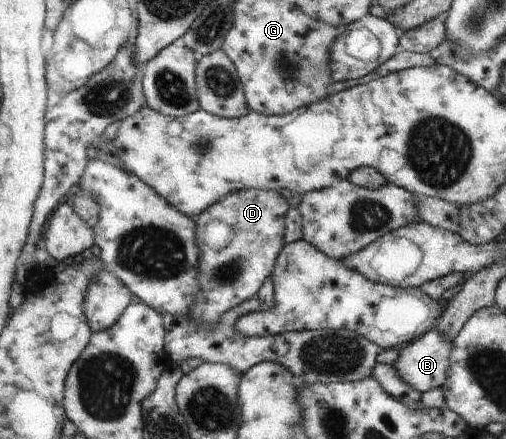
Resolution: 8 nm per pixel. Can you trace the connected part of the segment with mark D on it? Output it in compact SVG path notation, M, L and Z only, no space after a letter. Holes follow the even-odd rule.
M246 189L226 195L223 199L216 201L197 216L195 219L195 235L199 243L198 248L200 249L198 278L202 285L202 292L196 298L196 304L190 312L191 321L196 324L215 323L216 319L222 313L233 309L242 301L247 301L261 289L263 282L270 277L275 260L285 245L285 214L290 208L287 200L287 198L281 196L280 192L273 190ZM211 221L221 221L221 223L225 223L225 225L231 227L233 245L225 245L223 249L214 250L203 241L205 225L209 225Z

